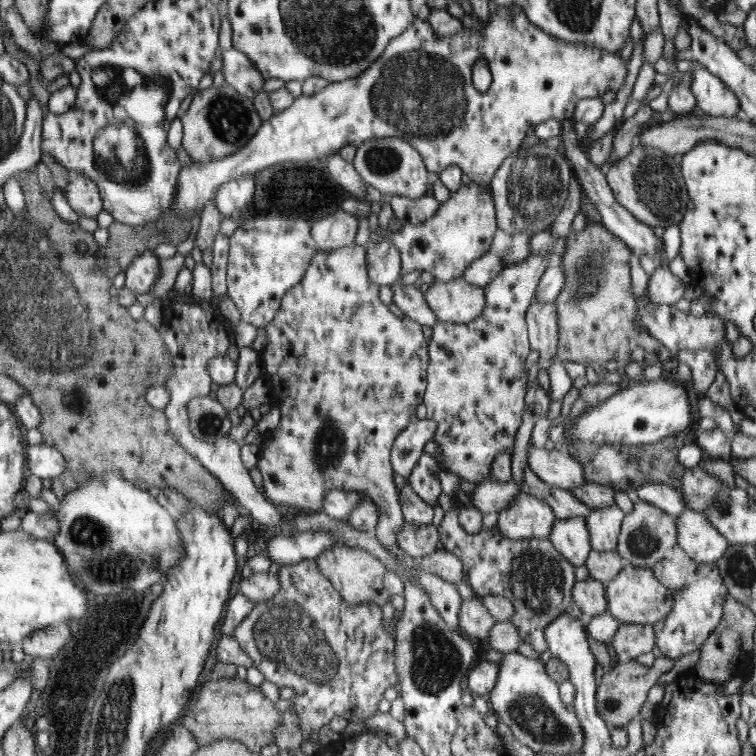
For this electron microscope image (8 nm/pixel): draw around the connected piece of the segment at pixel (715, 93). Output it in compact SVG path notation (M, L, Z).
M694 62L690 71L693 74L691 89L697 100L697 111L713 117L740 116L741 104L732 90L698 62Z

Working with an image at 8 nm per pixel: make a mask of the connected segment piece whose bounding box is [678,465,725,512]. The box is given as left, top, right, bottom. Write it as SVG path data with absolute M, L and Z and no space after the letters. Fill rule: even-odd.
M697 465L685 469L682 486L678 489L682 492L682 498L684 498L688 510L703 512L712 504L714 495L724 488L722 482Z

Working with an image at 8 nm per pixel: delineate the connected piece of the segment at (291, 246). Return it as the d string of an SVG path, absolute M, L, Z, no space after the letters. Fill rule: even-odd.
M282 217L246 219L229 237L228 295L242 315L241 321L265 328L280 311L281 300L304 279L314 255L319 250L311 235L311 224L302 218Z

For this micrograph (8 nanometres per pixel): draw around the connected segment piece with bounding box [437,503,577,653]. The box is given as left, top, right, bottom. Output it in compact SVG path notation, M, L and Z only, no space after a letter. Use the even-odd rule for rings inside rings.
M452 503L450 512L445 513L437 527L441 549L452 553L463 563L465 580L476 597L500 594L510 600L514 606L514 615L509 621L516 626L520 638L528 642L538 653L546 652L549 649L549 643L545 639L545 628L565 612L573 601L573 586L577 583L574 576L575 567L563 558L548 538L510 540L497 526L491 530L482 530L480 533L469 533L466 532L465 525L458 522L458 512L460 507Z

